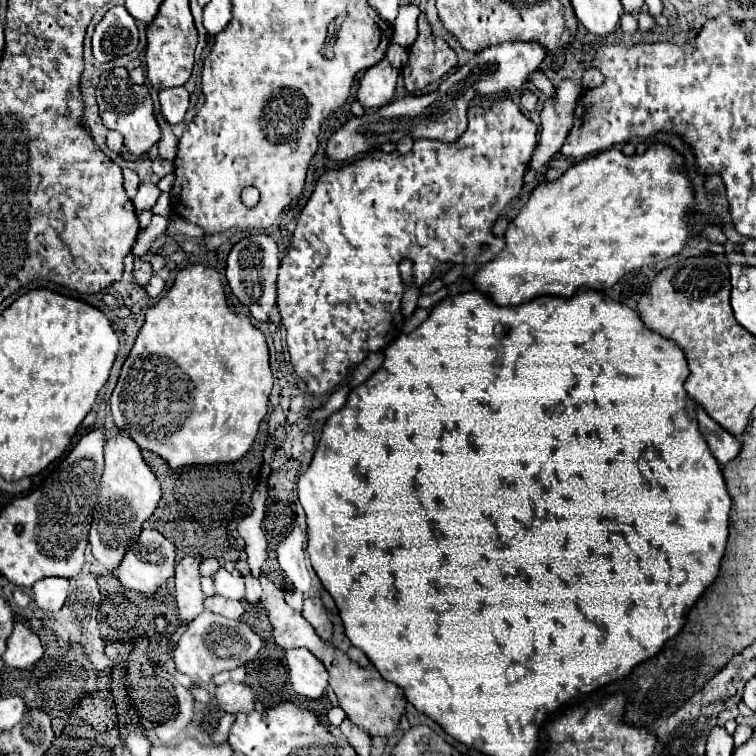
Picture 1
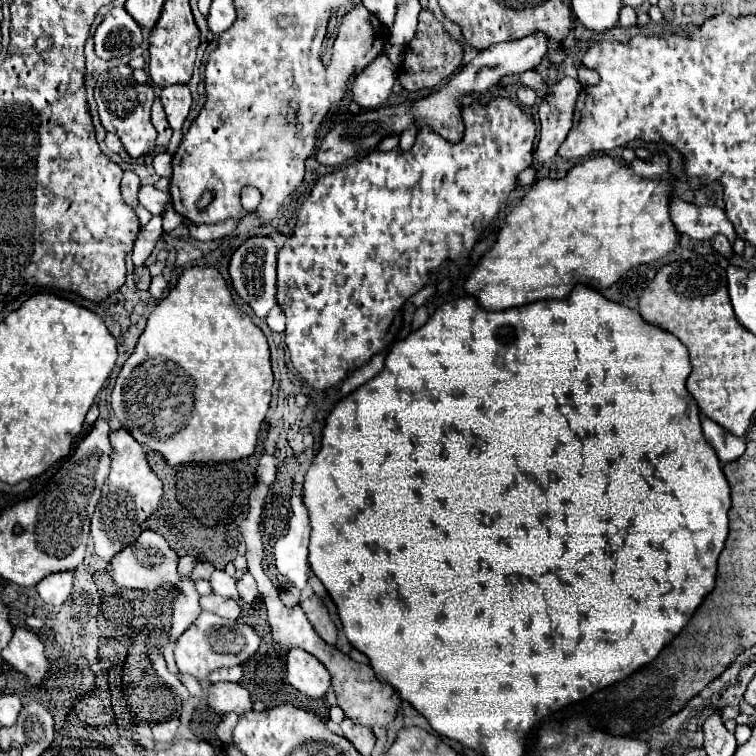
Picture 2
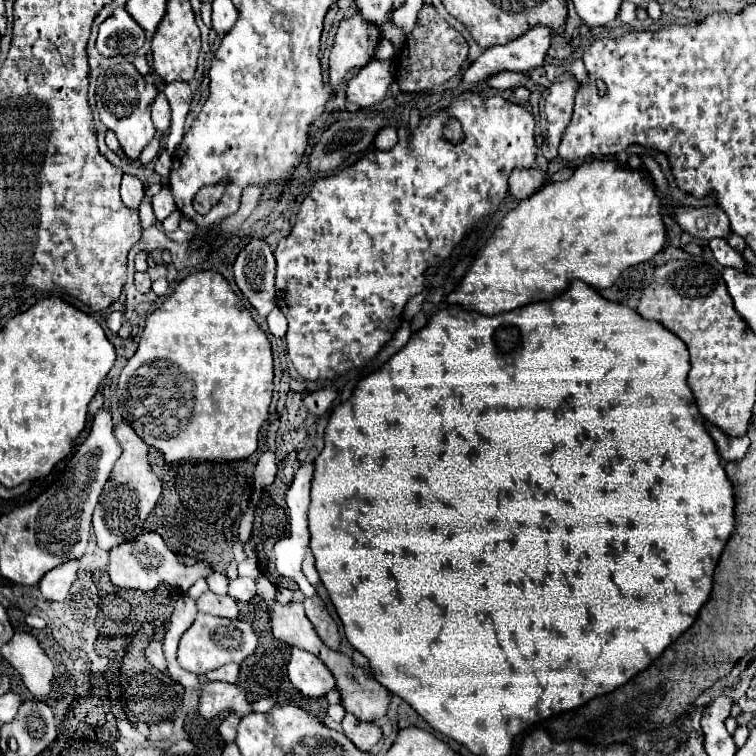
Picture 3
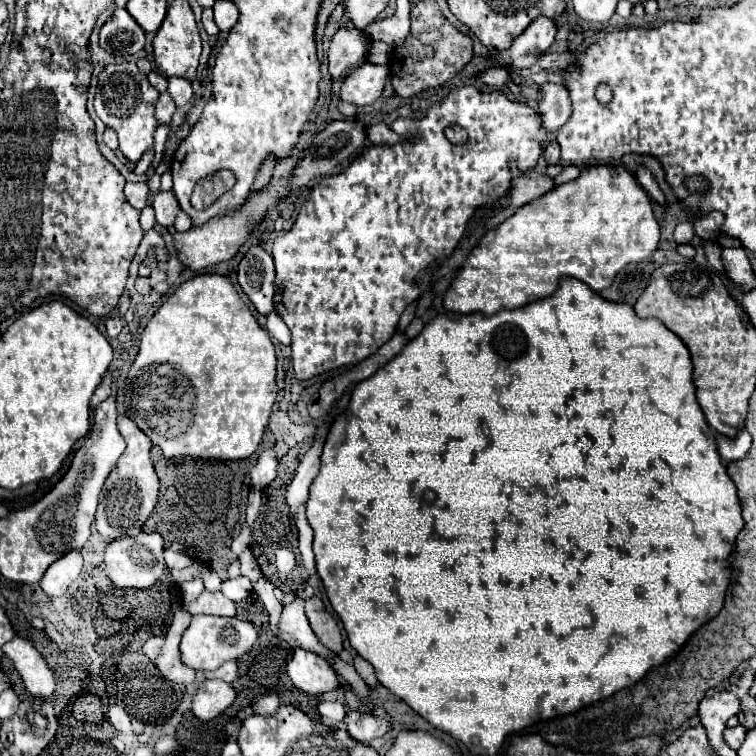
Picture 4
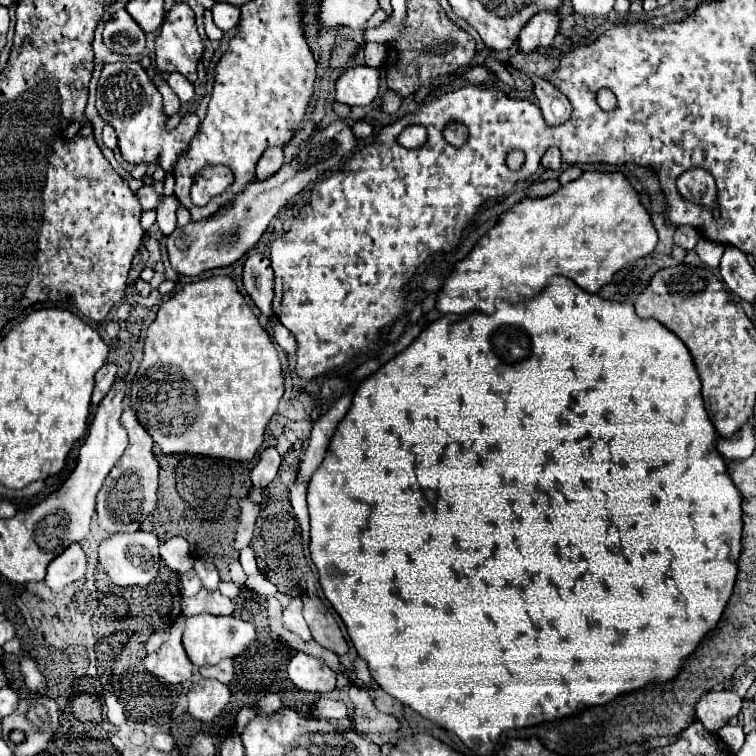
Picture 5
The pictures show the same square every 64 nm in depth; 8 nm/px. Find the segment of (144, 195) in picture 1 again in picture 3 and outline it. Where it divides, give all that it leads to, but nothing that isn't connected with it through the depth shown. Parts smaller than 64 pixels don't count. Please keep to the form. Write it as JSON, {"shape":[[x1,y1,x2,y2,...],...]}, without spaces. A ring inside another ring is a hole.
{"shape":[[162,188,156,196,152,196,152,210,156,214,156,218,162,222,170,212,176,210,176,204,174,204,174,198,172,198,172,192,168,188]]}

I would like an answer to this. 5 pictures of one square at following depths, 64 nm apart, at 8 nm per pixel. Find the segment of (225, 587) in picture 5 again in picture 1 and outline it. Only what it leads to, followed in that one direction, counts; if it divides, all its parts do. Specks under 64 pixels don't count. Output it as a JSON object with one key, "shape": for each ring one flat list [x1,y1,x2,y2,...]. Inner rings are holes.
{"shape":[[246,576,246,600,248,602,258,602,262,596,260,582,254,576]]}

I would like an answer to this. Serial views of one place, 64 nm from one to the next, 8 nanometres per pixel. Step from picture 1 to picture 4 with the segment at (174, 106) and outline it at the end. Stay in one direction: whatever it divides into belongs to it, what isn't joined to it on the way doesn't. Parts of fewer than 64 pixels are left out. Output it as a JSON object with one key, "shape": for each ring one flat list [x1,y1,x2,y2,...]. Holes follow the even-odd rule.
{"shape":[[168,78,168,94,172,96,176,108,182,108,192,98,192,86,184,78]]}

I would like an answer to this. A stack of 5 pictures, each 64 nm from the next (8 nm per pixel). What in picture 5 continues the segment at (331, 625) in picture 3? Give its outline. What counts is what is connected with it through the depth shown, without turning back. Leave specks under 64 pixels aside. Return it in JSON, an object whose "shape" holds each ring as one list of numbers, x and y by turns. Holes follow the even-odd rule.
{"shape":[[302,596,304,600,304,618,310,626,310,632,312,632,312,638,332,650,334,654,342,656,348,652,348,644,334,620,334,616,330,614,328,606,318,598,318,596]]}

